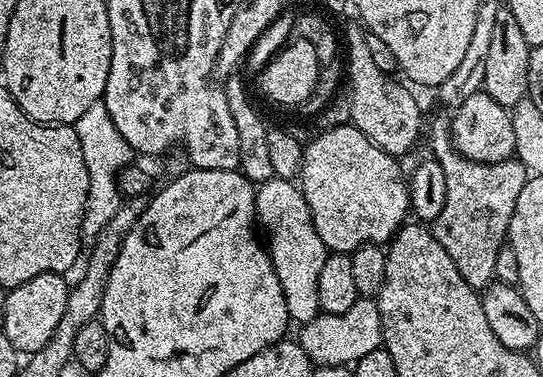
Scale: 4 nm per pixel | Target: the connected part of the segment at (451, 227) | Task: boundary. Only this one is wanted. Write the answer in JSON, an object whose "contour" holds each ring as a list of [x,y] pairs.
{"contour":[[[448,115],[435,117],[430,128],[428,125],[427,138],[428,134],[431,156],[442,165],[446,176],[443,212],[439,212],[439,216],[431,223],[431,229],[439,244],[443,244],[447,256],[455,260],[459,276],[463,276],[467,284],[480,292],[494,281],[495,259],[499,257],[499,248],[507,245],[515,200],[519,200],[519,192],[523,192],[527,171],[518,160],[495,164],[467,162],[454,148],[452,121]]]}

